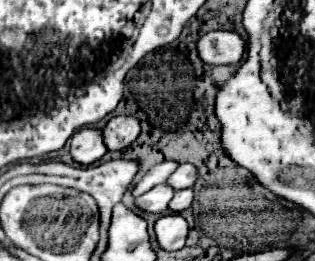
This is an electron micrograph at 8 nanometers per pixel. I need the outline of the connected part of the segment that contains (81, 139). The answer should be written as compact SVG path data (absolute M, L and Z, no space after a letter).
M80 129L72 137L72 159L82 165L96 163L106 151L102 129Z

